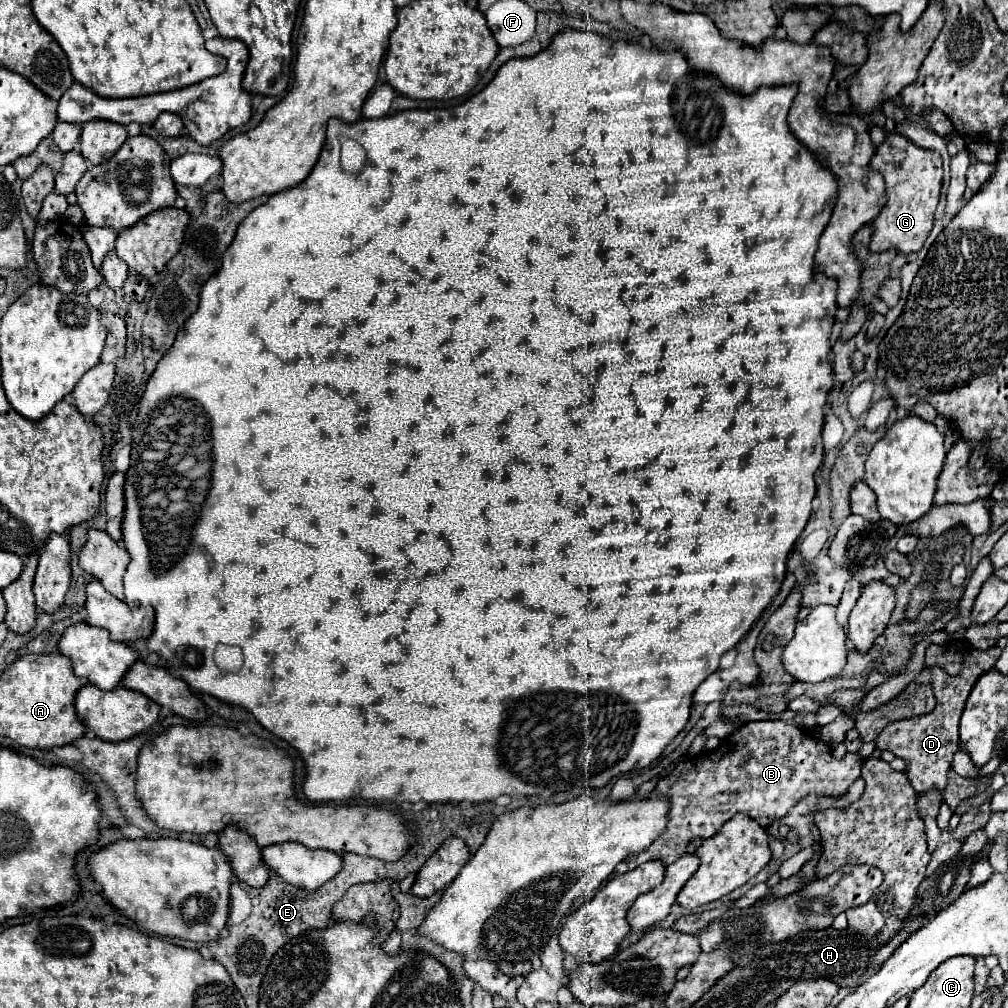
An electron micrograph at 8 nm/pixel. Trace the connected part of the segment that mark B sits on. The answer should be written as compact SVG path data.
M802 726L740 728L726 736L716 750L704 752L688 762L678 762L668 776L656 782L654 794L662 794L670 806L666 828L650 848L640 854L630 854L626 866L632 870L648 860L660 860L664 866L670 866L684 856L690 840L712 836L736 812L746 812L758 824L770 826L784 818L810 792L842 798L860 776L860 766L860 754L848 752L846 758L836 760L830 754L830 746Z

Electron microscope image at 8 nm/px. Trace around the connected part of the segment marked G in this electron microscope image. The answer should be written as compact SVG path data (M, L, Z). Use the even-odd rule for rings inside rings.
M888 134L882 146L876 148L870 168L878 170L886 182L886 204L882 206L876 220L872 220L872 242L870 250L884 252L896 248L898 254L908 256L918 252L928 238L934 222L934 212L940 200L942 186L942 160L936 152L914 146L900 134Z

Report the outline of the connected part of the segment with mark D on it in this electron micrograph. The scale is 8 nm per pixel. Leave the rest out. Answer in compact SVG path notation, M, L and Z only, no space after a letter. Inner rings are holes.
M948 640L946 650L958 652L962 656L962 670L956 676L950 676L942 666L930 666L932 674L932 692L936 698L936 706L926 716L912 716L904 720L890 722L880 736L876 738L876 748L890 750L894 756L900 756L906 762L906 776L916 792L924 792L928 788L944 788L946 786L946 772L952 766L952 756L958 748L958 722L964 708L964 702L970 694L970 686L974 686L974 678L984 674L990 666L996 664L1000 656L1000 648L992 646L988 650L978 650L970 646L966 640Z

